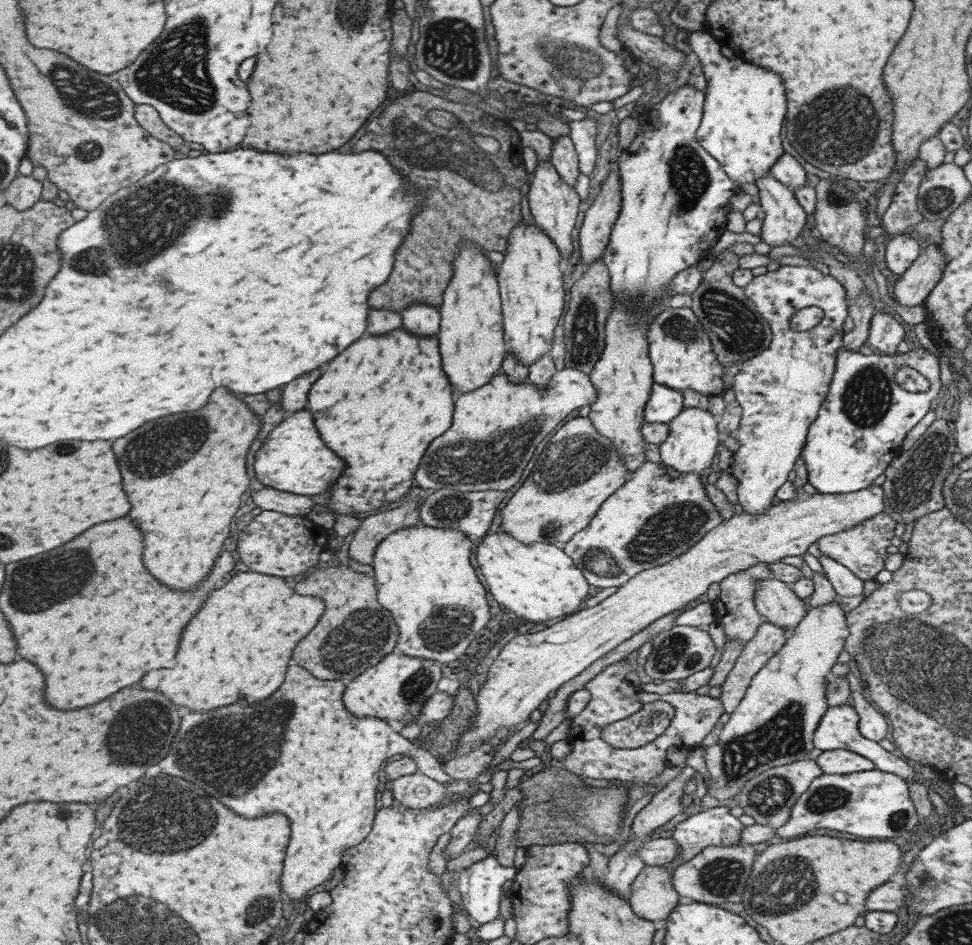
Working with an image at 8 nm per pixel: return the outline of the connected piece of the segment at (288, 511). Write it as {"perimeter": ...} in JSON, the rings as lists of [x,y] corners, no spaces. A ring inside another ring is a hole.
{"perimeter":[[[271,488],[253,492],[254,504],[262,511],[275,511],[291,516],[305,516],[313,508],[313,500],[307,496],[285,494]]]}

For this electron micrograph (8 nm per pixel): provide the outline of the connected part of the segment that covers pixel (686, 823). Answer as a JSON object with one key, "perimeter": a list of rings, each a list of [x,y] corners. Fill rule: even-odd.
{"perimeter":[[[727,806],[705,808],[699,813],[689,815],[672,828],[671,838],[677,844],[676,860],[660,867],[665,870],[668,867],[674,869],[707,846],[738,845],[743,828],[737,818],[729,814]]]}

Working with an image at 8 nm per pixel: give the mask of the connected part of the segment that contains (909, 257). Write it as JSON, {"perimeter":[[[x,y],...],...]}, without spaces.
{"perimeter":[[[895,235],[884,243],[883,252],[887,270],[893,274],[903,274],[905,269],[917,258],[921,243],[907,235]]]}

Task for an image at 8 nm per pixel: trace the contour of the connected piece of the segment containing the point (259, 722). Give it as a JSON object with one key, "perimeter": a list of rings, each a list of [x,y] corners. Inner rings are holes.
{"perimeter":[[[289,666],[287,668],[287,682],[283,682],[283,690],[275,690],[275,694],[271,694],[271,698],[265,698],[265,700],[253,702],[253,704],[245,704],[243,702],[243,704],[223,706],[219,710],[213,710],[213,712],[191,712],[191,714],[187,714],[181,721],[181,730],[176,734],[177,738],[173,742],[171,752],[159,763],[163,767],[165,774],[187,779],[188,782],[201,786],[211,796],[219,798],[221,802],[227,802],[227,806],[231,806],[235,810],[235,814],[243,814],[243,818],[259,818],[259,816],[263,816],[263,814],[267,814],[271,810],[277,810],[281,814],[287,814],[287,818],[291,818],[291,846],[287,846],[287,866],[283,866],[283,874],[281,874],[281,890],[290,899],[297,900],[303,898],[307,894],[307,890],[315,888],[317,884],[321,884],[321,882],[330,878],[333,870],[340,867],[343,853],[351,849],[351,847],[359,845],[359,842],[365,839],[366,834],[372,827],[372,821],[376,812],[375,794],[377,794],[378,784],[377,773],[389,756],[401,754],[405,757],[411,757],[417,765],[418,773],[435,780],[438,784],[445,785],[447,780],[449,780],[449,777],[443,773],[440,762],[430,753],[419,748],[415,742],[411,742],[399,735],[399,733],[391,730],[384,720],[380,718],[373,719],[371,717],[359,718],[348,713],[342,703],[343,691],[344,684],[340,680],[337,680],[337,682],[333,682],[333,680],[317,680],[307,670],[303,670],[301,666]],[[295,740],[299,740],[299,746],[289,746]],[[265,752],[269,752],[267,758],[263,756]]]}

